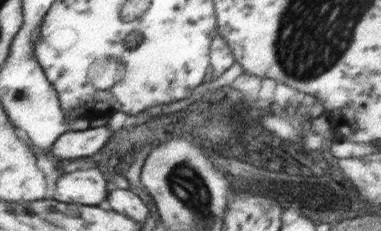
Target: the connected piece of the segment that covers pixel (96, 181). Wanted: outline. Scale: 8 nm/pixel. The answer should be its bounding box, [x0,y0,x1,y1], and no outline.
[54,168,107,206]

